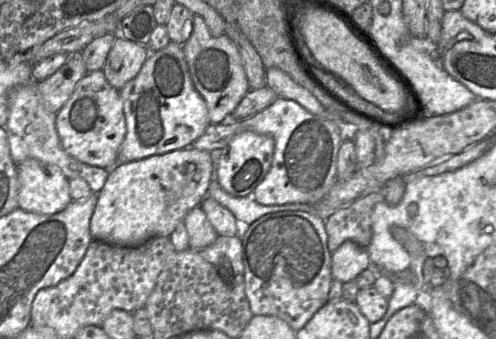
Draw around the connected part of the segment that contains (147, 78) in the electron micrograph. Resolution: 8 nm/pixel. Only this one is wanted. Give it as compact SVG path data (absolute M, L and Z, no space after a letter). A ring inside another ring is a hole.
M171 40L163 49L150 52L137 76L120 90L120 96L123 100L127 131L117 155L117 164L189 147L210 125L206 103L191 79L183 45Z

